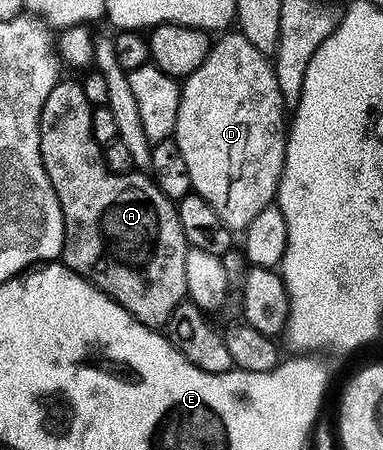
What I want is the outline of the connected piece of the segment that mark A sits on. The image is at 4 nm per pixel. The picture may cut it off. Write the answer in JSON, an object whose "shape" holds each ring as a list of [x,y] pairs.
{"shape":[[[61,77],[60,81],[50,88],[50,96],[42,104],[40,113],[40,151],[42,152],[42,164],[46,168],[46,176],[50,176],[50,184],[60,201],[62,216],[64,217],[64,252],[62,255],[63,265],[76,274],[81,274],[85,280],[99,288],[106,296],[110,296],[120,307],[130,315],[136,318],[143,326],[153,328],[167,327],[170,320],[170,312],[178,308],[178,304],[185,301],[187,295],[186,284],[186,252],[189,248],[186,236],[182,232],[182,224],[178,220],[176,211],[176,202],[164,195],[151,177],[144,172],[129,172],[127,174],[115,174],[106,168],[104,163],[104,152],[102,147],[94,140],[94,132],[90,132],[90,116],[92,115],[93,106],[90,100],[86,100],[86,95],[82,92],[82,84],[75,77]]]}

